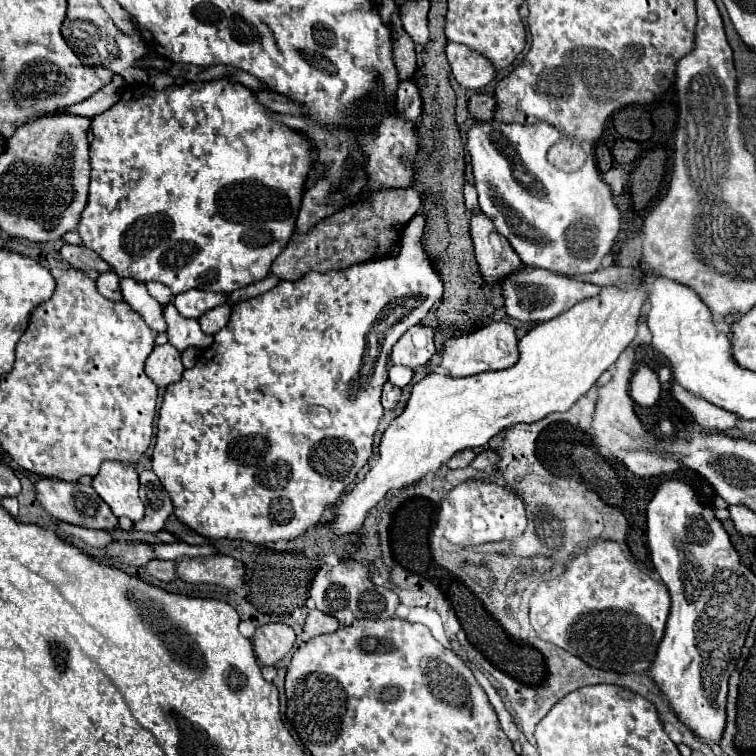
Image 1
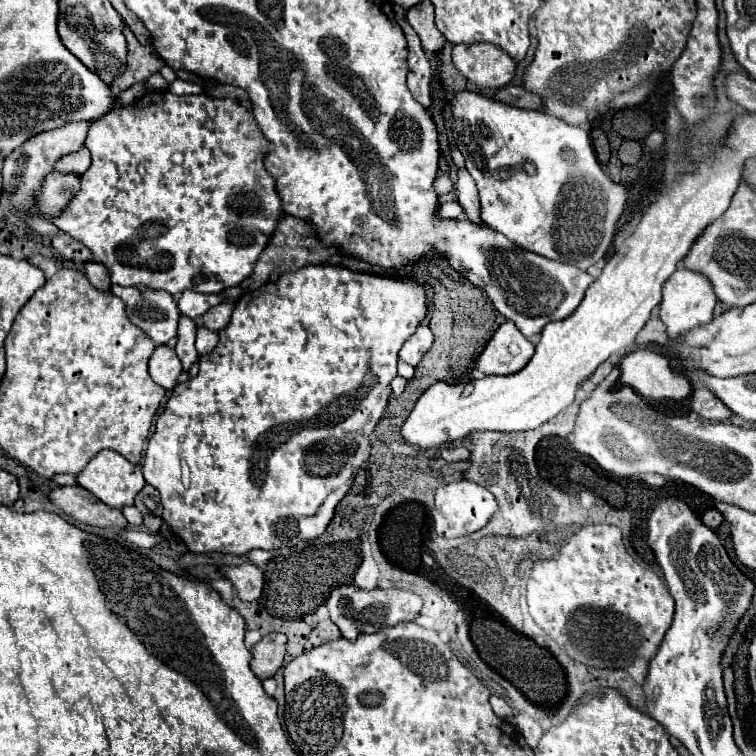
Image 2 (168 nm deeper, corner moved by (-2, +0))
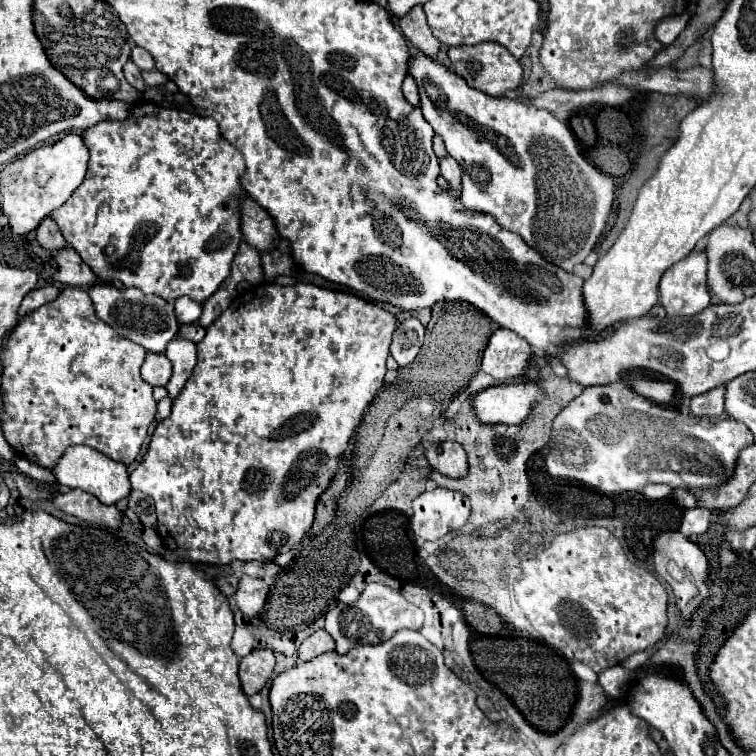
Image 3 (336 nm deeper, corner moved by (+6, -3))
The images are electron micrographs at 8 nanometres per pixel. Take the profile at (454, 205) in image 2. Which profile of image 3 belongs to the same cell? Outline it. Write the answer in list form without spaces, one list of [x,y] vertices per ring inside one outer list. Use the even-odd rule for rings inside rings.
[[[412,56],[408,62],[408,74],[416,78],[424,118],[430,122],[434,132],[444,138],[448,154],[462,168],[462,206],[494,216],[502,228],[524,238],[530,248],[566,272],[572,272],[576,264],[582,264],[606,228],[606,220],[614,204],[614,182],[608,174],[602,174],[588,160],[584,160],[572,130],[546,110],[538,110],[506,96],[494,98],[486,92],[470,88],[464,78],[428,56]]]

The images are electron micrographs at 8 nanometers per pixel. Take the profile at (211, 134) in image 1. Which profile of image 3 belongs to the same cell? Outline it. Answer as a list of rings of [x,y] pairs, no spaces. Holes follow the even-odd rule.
[[[134,104],[128,120],[116,124],[112,124],[112,120],[108,120],[108,124],[96,124],[96,128],[88,128],[88,132],[82,134],[82,140],[84,144],[88,144],[90,150],[84,184],[80,184],[80,188],[72,192],[68,204],[62,204],[56,212],[52,212],[52,220],[56,220],[56,224],[60,226],[60,232],[66,238],[66,242],[82,256],[82,260],[92,268],[92,272],[104,282],[120,280],[124,286],[140,288],[144,294],[156,294],[164,300],[190,296],[196,302],[204,302],[208,296],[212,296],[220,288],[220,284],[228,278],[232,260],[242,242],[240,202],[248,198],[248,192],[244,192],[244,186],[240,184],[240,176],[244,176],[244,158],[240,156],[240,152],[236,152],[236,148],[232,148],[232,144],[228,144],[228,140],[220,136],[216,120],[178,108],[164,108],[156,104]]]

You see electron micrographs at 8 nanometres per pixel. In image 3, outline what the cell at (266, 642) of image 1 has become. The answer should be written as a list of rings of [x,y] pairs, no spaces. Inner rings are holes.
[[[268,648],[252,650],[240,660],[240,682],[246,696],[252,696],[264,688],[274,670],[274,654]]]

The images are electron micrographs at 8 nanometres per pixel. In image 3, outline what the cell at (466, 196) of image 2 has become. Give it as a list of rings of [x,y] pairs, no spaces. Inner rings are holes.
[[[446,156],[440,160],[440,174],[448,180],[448,184],[454,192],[462,190],[462,168],[452,156]]]

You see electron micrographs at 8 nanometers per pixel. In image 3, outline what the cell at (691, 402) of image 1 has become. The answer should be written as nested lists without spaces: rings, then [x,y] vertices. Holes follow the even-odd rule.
[[[724,386],[704,392],[690,400],[690,414],[696,418],[714,418],[724,414]]]

